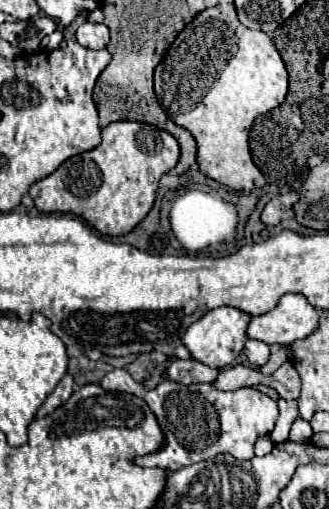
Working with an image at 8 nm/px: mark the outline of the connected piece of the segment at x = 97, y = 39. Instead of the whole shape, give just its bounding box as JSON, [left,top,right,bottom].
[77,23,109,49]

